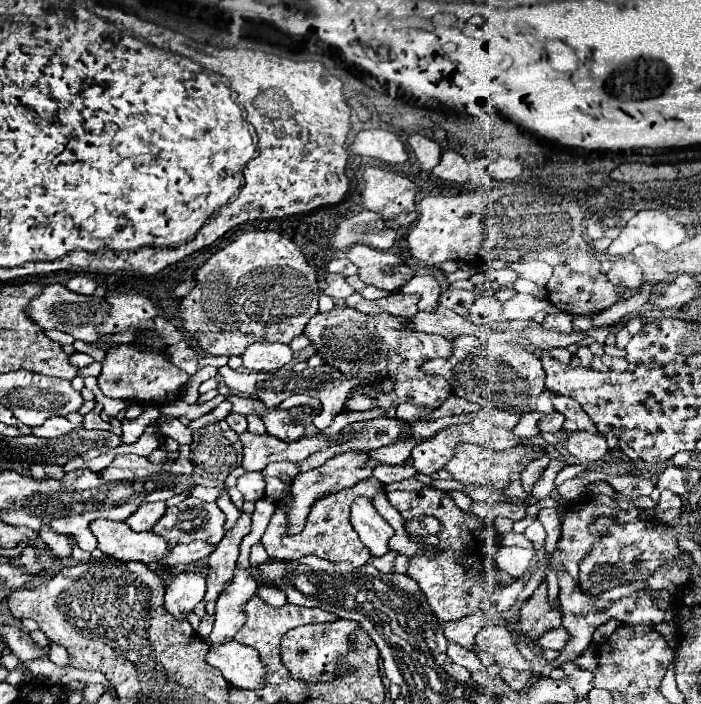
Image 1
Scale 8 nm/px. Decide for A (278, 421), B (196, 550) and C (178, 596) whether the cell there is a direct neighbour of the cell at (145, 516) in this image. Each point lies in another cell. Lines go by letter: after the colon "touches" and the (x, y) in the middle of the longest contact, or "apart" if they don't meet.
A: apart
B: apart
C: apart

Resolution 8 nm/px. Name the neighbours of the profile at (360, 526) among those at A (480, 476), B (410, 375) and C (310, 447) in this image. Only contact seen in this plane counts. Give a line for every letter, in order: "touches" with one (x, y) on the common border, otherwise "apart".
A: apart
B: apart
C: apart

